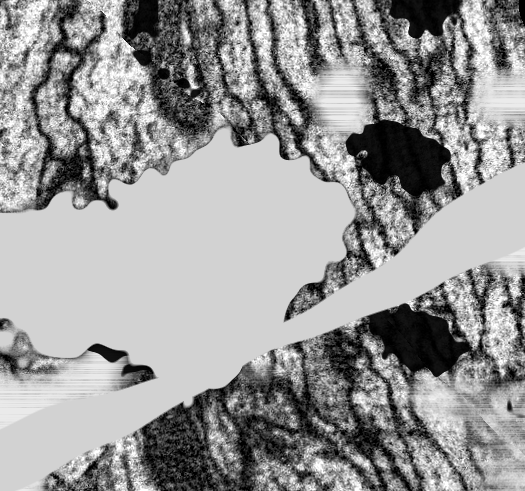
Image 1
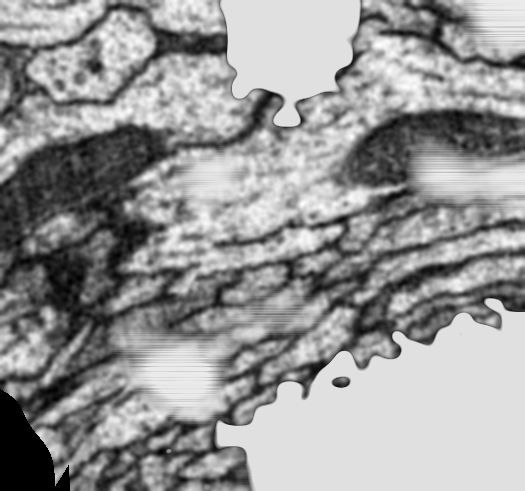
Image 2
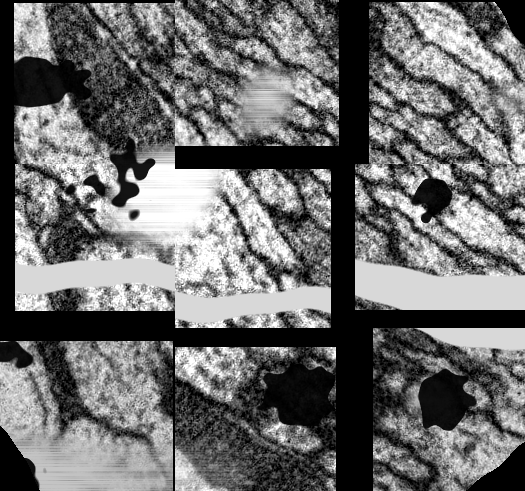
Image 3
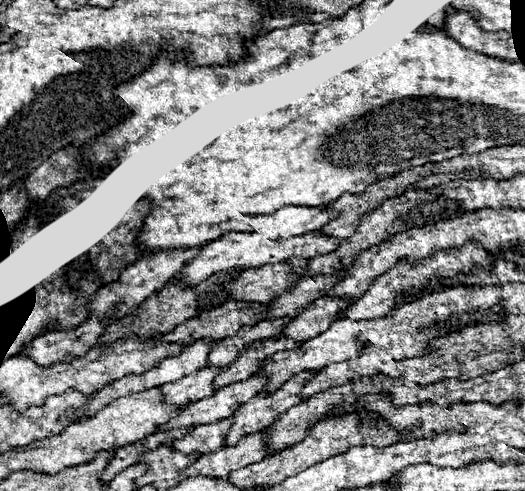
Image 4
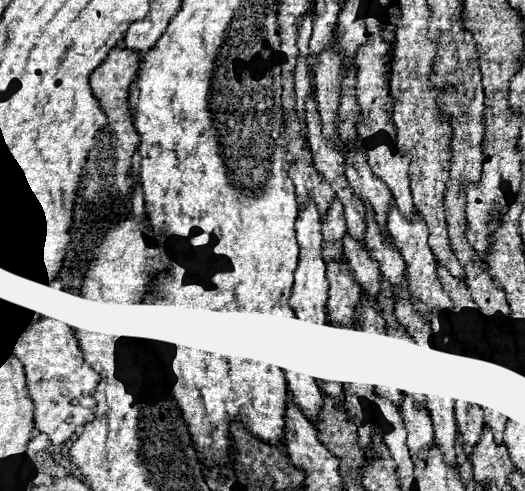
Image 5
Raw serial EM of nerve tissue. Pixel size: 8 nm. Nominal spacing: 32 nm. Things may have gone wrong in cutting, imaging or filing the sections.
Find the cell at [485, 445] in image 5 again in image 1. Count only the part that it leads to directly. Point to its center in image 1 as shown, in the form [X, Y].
[473, 376]

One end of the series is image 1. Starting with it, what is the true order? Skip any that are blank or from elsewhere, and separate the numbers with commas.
1, 2, 3, 4, 5

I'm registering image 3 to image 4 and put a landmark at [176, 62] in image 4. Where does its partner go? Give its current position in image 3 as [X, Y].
[160, 352]

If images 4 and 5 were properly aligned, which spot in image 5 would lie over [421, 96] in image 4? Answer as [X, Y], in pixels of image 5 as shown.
[209, 81]

